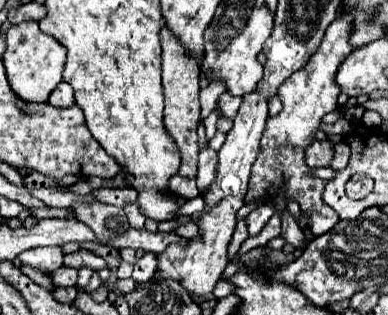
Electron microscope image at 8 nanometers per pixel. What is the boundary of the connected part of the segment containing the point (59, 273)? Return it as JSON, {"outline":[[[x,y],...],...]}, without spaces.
{"outline":[[[60,266],[58,270],[48,272],[48,276],[50,276],[50,280],[52,280],[54,290],[56,290],[56,288],[68,288],[68,286],[76,286],[78,270],[68,268],[68,266]]]}

